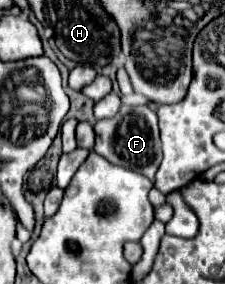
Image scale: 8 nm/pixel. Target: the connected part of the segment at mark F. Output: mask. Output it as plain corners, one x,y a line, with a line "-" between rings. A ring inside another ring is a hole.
121,106
117,116
109,120
97,120
93,126
95,130
95,152
101,154
111,164
123,166
127,170
135,170
155,182
155,172
161,164
161,142
159,142
159,128
157,116
147,106

